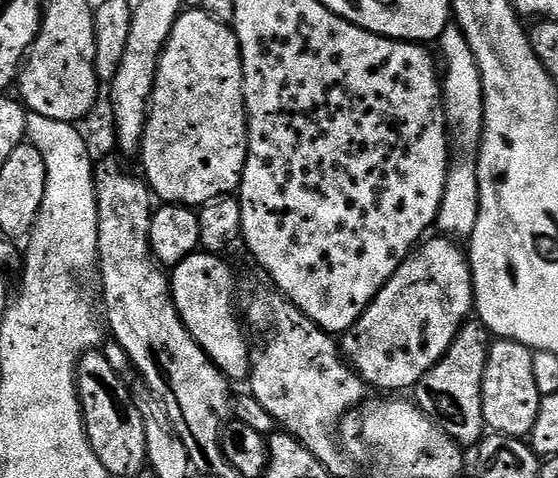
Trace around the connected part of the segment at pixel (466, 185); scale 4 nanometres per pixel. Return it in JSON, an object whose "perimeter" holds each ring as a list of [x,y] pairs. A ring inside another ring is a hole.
{"perimeter":[[[450,24],[440,33],[438,47],[444,53],[442,62],[442,93],[444,96],[444,121],[448,124],[448,137],[454,151],[454,161],[449,165],[446,176],[446,188],[442,192],[442,204],[438,208],[435,229],[441,235],[453,240],[471,239],[474,224],[478,224],[480,215],[480,189],[478,188],[478,168],[476,158],[480,154],[480,141],[484,139],[484,93],[482,92],[482,76],[478,72],[478,60],[474,60],[474,52],[459,26]]]}

